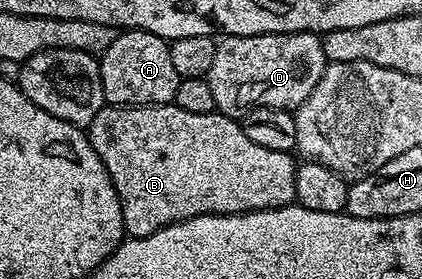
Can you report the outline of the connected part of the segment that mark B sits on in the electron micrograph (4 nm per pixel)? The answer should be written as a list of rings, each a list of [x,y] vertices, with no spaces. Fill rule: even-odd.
[[[173,103],[151,105],[148,107],[116,107],[104,105],[96,117],[92,117],[88,128],[88,138],[92,149],[104,161],[104,169],[108,169],[108,177],[112,177],[112,185],[120,197],[122,206],[122,220],[126,226],[127,236],[139,239],[156,233],[161,227],[167,227],[170,223],[179,223],[182,219],[191,219],[197,215],[243,215],[249,211],[271,211],[277,207],[289,207],[295,202],[296,173],[298,163],[295,156],[288,151],[277,151],[276,149],[264,149],[255,145],[242,128],[237,118],[221,113],[184,113],[184,109],[175,107]]]

